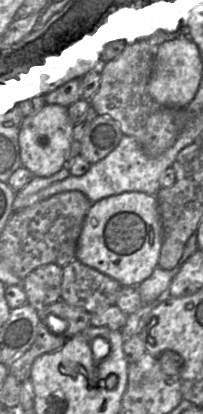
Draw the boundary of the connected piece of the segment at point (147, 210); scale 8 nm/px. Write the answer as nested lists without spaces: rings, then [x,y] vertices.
[[[124,192],[92,204],[78,240],[76,258],[85,265],[117,280],[123,287],[136,287],[158,266],[162,243],[163,227],[156,196],[143,192]]]

